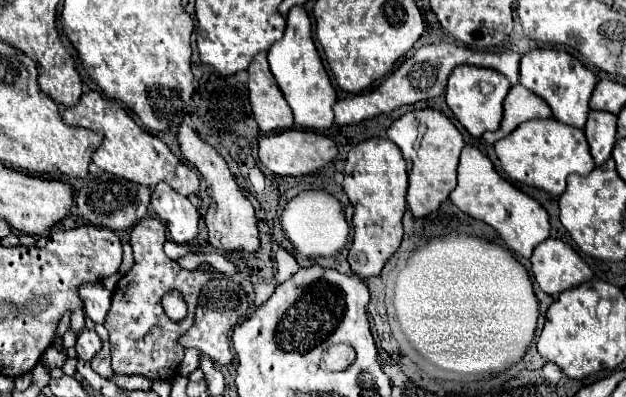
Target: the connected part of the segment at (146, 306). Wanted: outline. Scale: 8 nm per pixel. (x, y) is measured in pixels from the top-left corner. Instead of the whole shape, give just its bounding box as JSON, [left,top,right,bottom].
[104,218,212,380]

